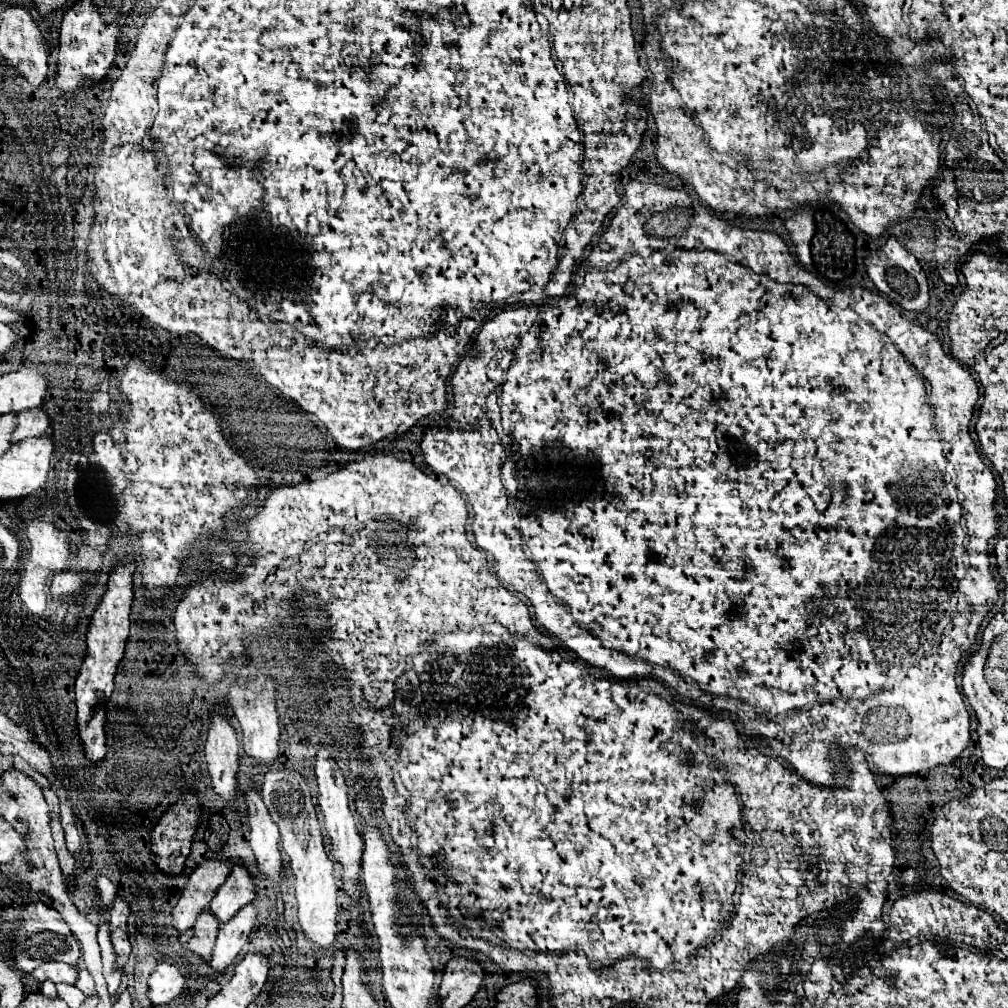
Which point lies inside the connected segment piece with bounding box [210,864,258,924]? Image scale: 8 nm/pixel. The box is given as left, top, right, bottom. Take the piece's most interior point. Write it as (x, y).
(240, 887)

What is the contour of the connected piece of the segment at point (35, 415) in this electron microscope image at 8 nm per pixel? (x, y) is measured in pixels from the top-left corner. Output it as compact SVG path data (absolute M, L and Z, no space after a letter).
M30 408L30 412L18 414L18 426L12 434L12 442L20 442L28 436L42 436L50 430L50 418L42 408Z

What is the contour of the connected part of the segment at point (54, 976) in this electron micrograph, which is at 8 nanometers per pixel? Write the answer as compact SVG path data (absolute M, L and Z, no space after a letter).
M46 962L42 966L38 966L34 970L34 978L38 982L44 980L52 980L52 982L66 982L66 984L74 984L78 978L78 970L74 966L68 964L60 964L60 962Z

